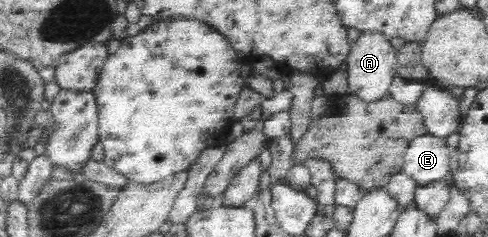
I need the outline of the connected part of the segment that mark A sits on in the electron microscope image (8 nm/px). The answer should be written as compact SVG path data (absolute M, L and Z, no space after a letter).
M362 32L360 38L351 43L346 58L348 65L347 81L350 93L358 95L366 102L380 100L380 98L388 94L392 79L397 75L395 71L397 50L392 48L390 41L382 32Z

